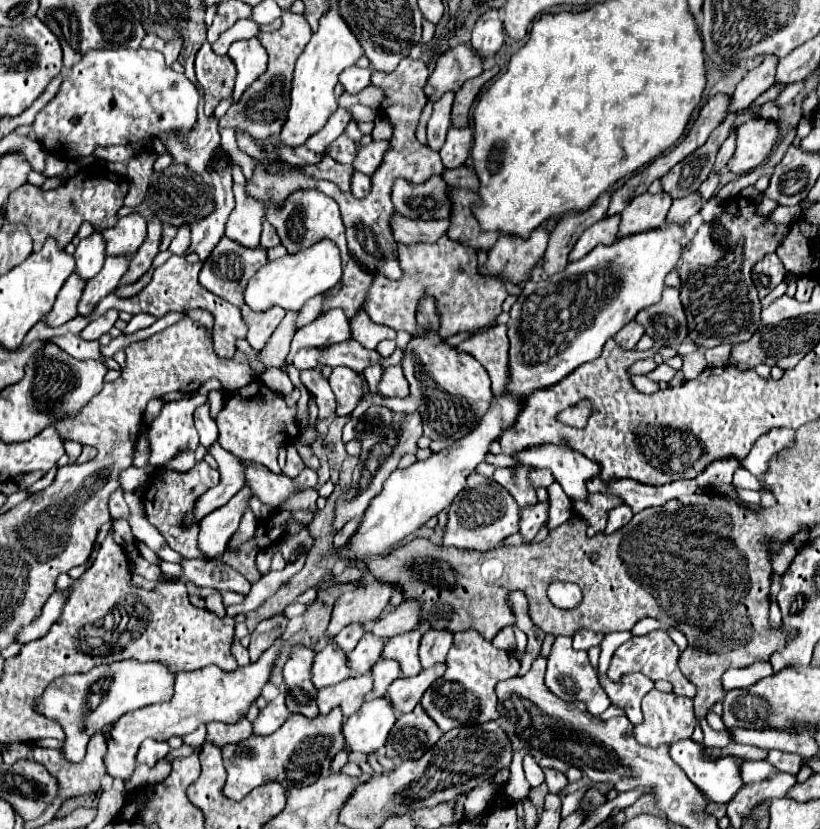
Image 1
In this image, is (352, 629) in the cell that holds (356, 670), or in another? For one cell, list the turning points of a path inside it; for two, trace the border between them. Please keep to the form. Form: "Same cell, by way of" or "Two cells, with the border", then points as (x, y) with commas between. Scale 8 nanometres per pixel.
Two cells, with the border (348, 655), (357, 647), (357, 644), (361, 641), (361, 638), (364, 636), (364, 634)

